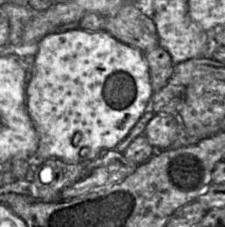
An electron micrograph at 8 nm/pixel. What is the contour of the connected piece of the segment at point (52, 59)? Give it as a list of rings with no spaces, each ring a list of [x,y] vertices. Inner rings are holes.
[[[76,29],[45,36],[38,43],[33,71],[26,85],[26,107],[39,138],[36,153],[29,157],[32,176],[36,168],[49,158],[79,163],[94,160],[103,151],[114,149],[146,112],[153,93],[144,53],[116,40],[106,31]],[[83,148],[89,148],[85,158],[80,153]]]

